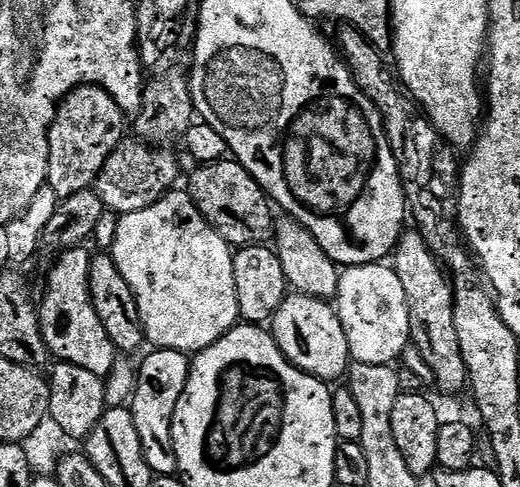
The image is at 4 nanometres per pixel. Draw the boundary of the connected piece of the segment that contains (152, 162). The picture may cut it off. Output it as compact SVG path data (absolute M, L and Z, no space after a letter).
M139 142L128 143L119 144L110 158L106 158L94 185L105 209L120 216L154 206L165 194L177 187L176 179L180 176L180 164L172 150Z

